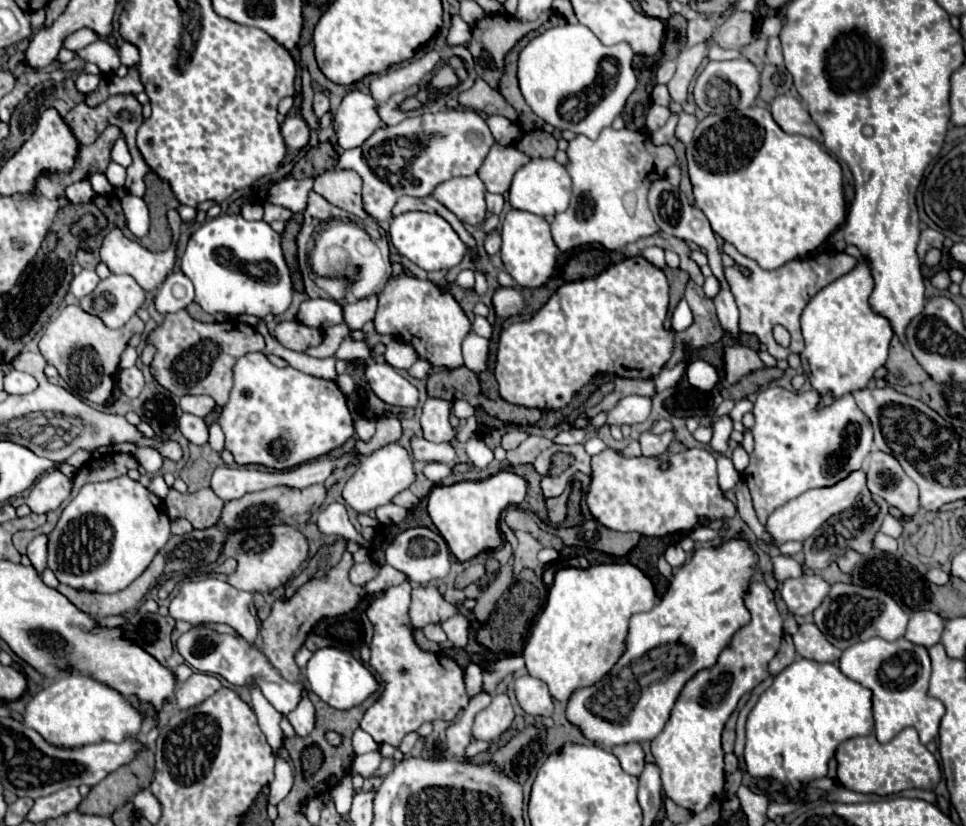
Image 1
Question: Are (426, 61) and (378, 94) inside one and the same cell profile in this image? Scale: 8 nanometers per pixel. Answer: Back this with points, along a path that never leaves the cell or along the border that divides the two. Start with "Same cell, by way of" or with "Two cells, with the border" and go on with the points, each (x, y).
Same cell, by way of (399, 76)

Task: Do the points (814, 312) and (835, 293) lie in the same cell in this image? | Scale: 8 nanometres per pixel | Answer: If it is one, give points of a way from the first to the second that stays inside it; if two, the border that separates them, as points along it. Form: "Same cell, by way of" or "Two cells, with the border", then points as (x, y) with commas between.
Same cell, by way of (820, 298)

